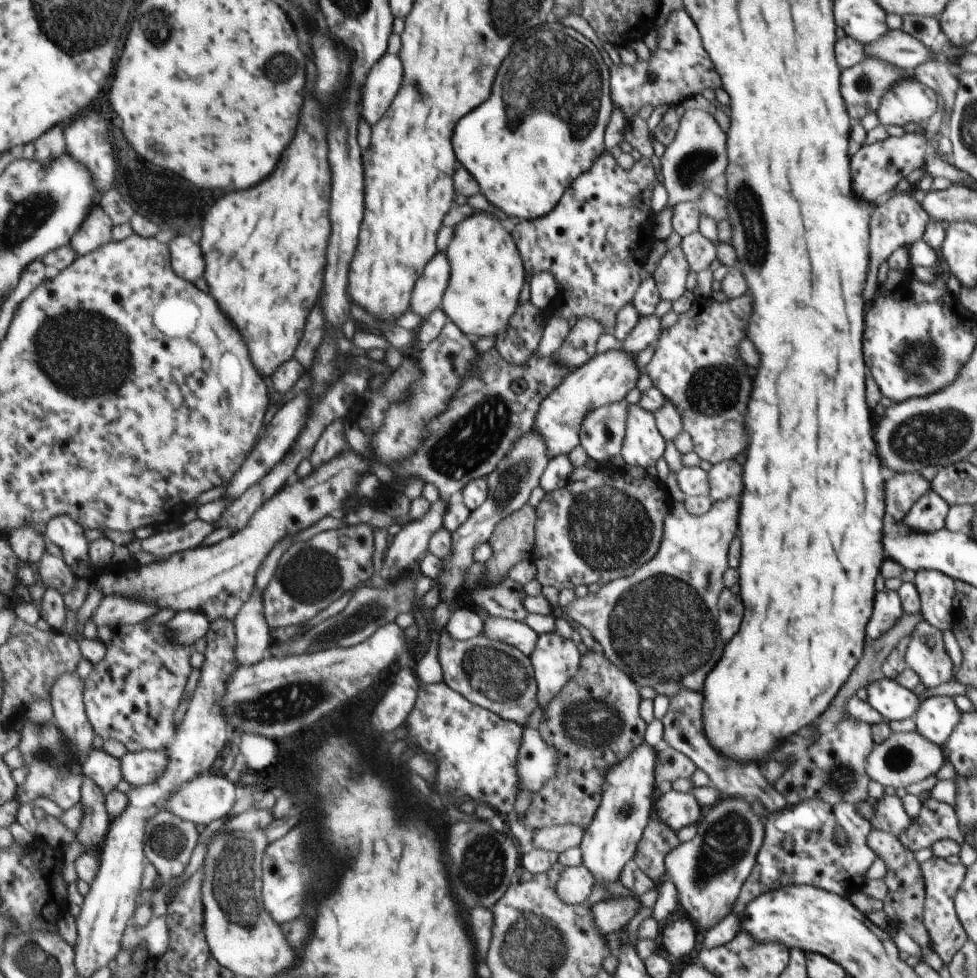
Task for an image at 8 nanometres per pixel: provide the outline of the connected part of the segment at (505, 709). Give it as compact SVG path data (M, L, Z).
M447 629L439 634L437 656L443 680L476 705L492 710L505 720L527 725L538 707L537 679L530 656L517 647L503 641L492 641L483 635L458 641Z

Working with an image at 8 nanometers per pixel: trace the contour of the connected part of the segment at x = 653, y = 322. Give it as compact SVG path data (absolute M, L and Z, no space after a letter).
M655 315L639 317L629 334L620 342L619 349L636 356L638 352L650 346L649 344L653 344L661 332L663 332L659 319Z

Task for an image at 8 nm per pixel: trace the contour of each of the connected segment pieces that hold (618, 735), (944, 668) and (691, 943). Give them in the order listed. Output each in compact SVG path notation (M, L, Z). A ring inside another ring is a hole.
M599 648L595 651L593 649L586 649L584 654L580 654L580 661L578 662L578 669L575 674L559 689L559 692L551 699L551 702L542 710L542 719L538 722L536 729L540 736L556 749L556 754L559 756L559 763L556 764L555 775L547 780L545 784L538 790L537 794L533 796L531 805L527 808L527 812L522 820L523 824L530 826L534 830L542 828L553 828L559 825L572 824L584 829L592 822L593 813L600 804L600 796L603 794L603 782L605 771L613 764L617 764L621 759L628 757L635 748L639 747L643 742L643 732L645 732L645 720L640 714L637 714L637 704L639 702L639 693L637 692L637 684L623 669L614 665Z
M922 618L914 626L910 634L910 641L904 653L904 661L907 667L917 673L921 684L926 688L936 687L953 678L951 675L953 664L943 647L941 631L931 626L928 622L925 622Z
M680 915L678 920L668 922L661 929L661 946L673 958L693 956L698 949L698 932L692 922Z

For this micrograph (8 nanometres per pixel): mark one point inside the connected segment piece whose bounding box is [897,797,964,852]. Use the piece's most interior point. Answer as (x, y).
(936, 820)

